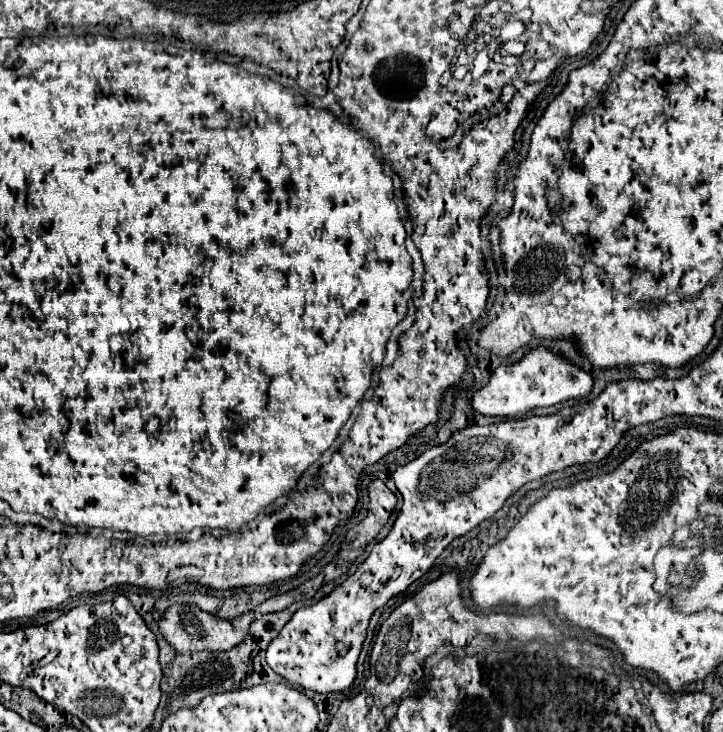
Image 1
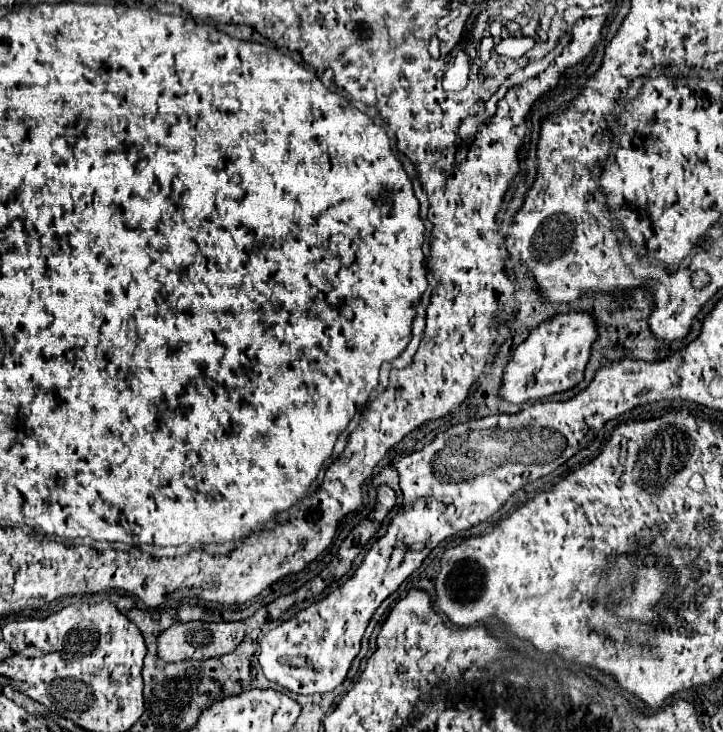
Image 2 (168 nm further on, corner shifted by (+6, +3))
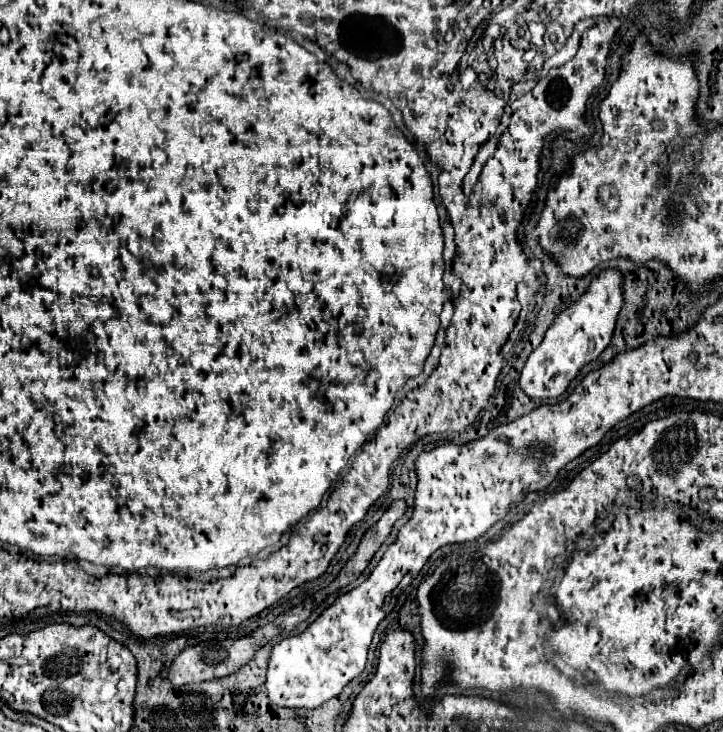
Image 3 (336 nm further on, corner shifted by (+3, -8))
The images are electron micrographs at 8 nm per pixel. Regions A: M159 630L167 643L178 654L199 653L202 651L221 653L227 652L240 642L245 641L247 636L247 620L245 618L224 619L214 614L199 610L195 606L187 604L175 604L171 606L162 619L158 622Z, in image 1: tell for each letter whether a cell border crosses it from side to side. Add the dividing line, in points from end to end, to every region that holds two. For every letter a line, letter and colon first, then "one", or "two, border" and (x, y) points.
A: one

